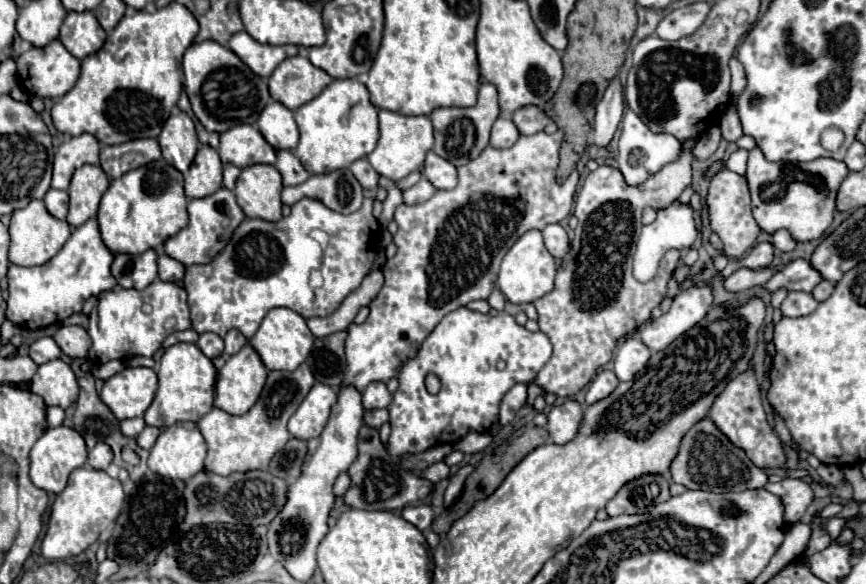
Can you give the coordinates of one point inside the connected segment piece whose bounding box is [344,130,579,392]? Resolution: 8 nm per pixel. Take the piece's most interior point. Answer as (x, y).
(449, 249)

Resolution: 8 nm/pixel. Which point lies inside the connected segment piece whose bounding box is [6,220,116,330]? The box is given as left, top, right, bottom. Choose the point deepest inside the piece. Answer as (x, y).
(39, 296)

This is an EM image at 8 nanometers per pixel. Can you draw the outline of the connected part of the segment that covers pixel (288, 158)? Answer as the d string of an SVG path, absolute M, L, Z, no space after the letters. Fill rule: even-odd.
M280 150L278 152L278 160L276 160L274 166L282 174L284 186L302 184L302 182L306 182L306 178L310 178L310 174L304 170L300 160L290 150Z

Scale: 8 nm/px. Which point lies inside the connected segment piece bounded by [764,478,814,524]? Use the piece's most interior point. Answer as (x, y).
(796, 495)

